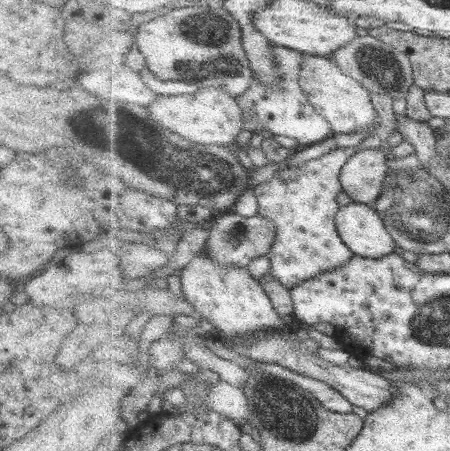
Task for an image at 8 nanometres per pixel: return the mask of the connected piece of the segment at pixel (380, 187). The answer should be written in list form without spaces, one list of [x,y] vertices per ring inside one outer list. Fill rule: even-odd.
[[[381,147],[359,151],[343,169],[341,182],[353,201],[374,205],[380,200],[391,172],[387,154]]]

